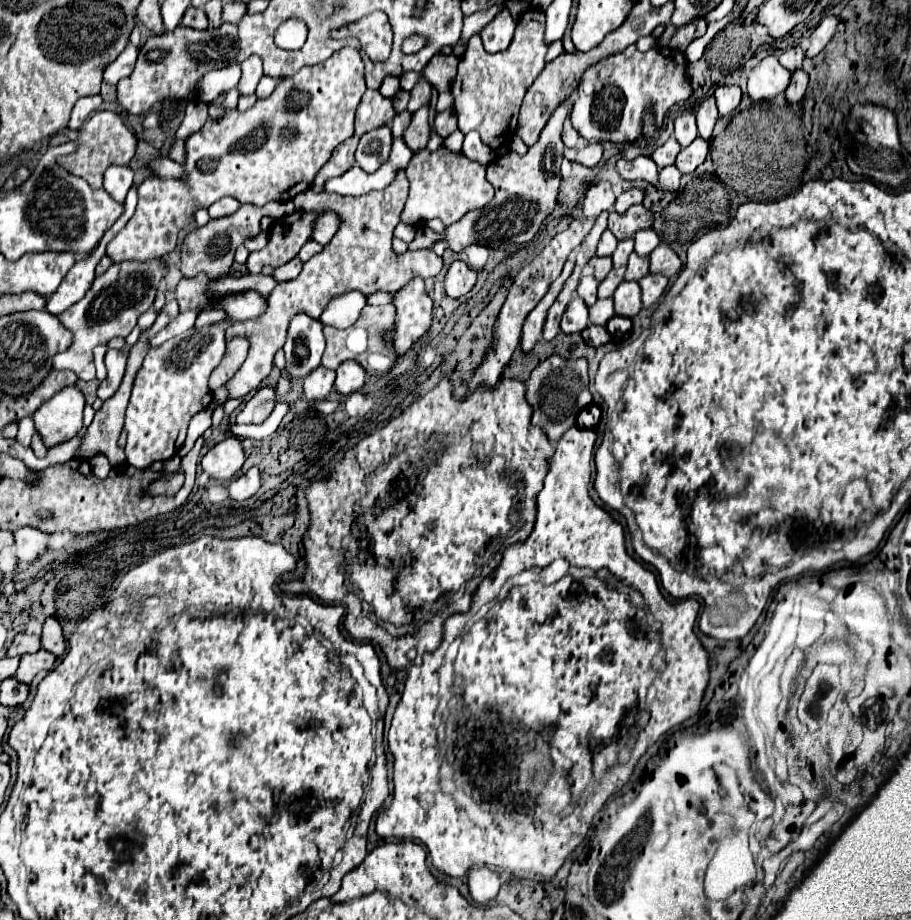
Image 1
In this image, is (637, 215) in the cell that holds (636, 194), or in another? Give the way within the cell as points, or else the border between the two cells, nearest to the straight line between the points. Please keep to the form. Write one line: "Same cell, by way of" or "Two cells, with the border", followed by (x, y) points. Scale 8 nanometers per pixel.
Two cells, with the border (613, 210), (616, 213), (622, 214), (625, 213), (630, 207), (632, 207), (632, 205), (642, 204)

